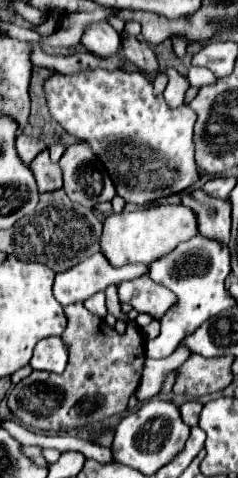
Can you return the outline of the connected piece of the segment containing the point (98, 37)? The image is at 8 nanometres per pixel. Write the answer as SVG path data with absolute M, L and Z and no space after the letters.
M98 21L98 23L90 23L84 29L80 43L92 53L108 57L120 51L122 39L118 37L118 31L114 31L114 27L108 21Z

